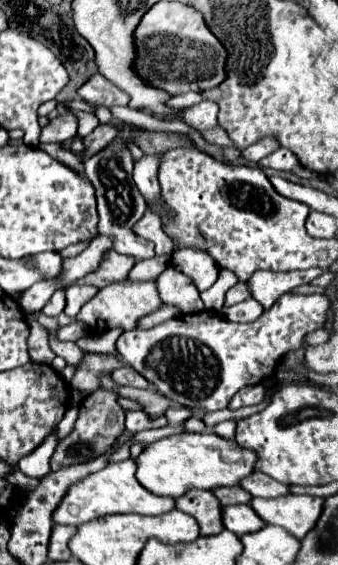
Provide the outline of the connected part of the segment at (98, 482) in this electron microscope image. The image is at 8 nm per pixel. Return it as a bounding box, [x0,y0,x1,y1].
[53,459,175,525]

